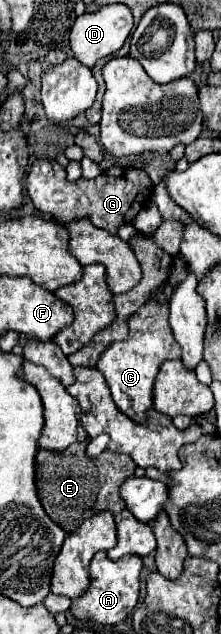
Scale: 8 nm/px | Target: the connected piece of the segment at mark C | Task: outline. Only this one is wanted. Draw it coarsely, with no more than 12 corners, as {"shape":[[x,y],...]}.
{"shape":[[145,302],[99,358],[117,408],[147,422],[163,362],[181,358],[169,308]]}

